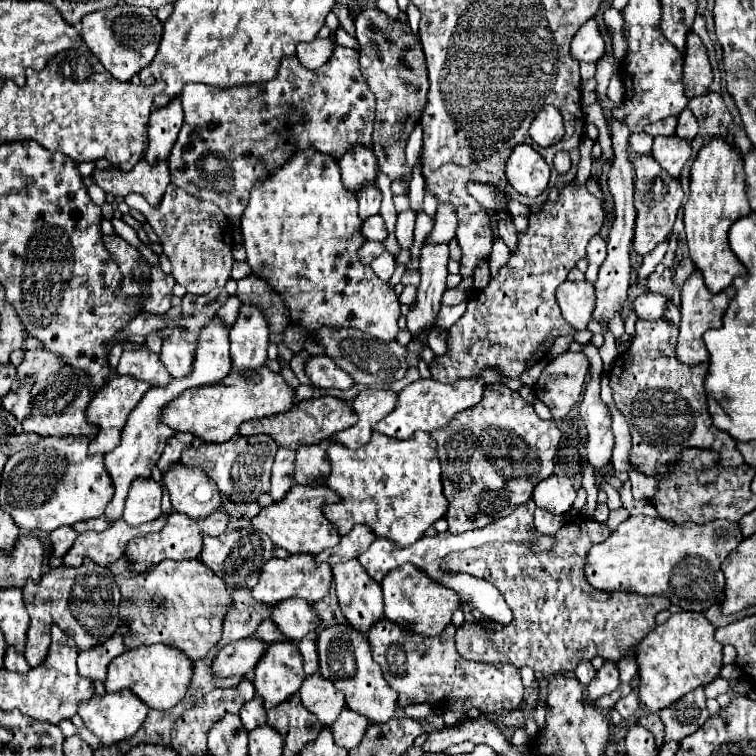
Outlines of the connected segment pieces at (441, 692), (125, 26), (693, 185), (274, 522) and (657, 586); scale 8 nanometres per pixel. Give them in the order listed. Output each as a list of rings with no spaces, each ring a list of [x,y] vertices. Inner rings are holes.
[[[380,619],[380,623],[374,623],[374,627],[370,627],[366,637],[370,639],[374,661],[382,667],[384,677],[392,685],[392,689],[398,691],[398,703],[402,707],[410,703],[430,703],[432,707],[438,707],[438,703],[442,703],[442,707],[454,709],[460,713],[466,713],[472,707],[478,707],[482,713],[504,713],[504,711],[516,709],[522,703],[522,695],[524,695],[520,671],[510,665],[498,667],[498,665],[486,665],[486,663],[474,663],[474,661],[462,659],[462,655],[454,647],[454,633],[456,633],[456,627],[448,625],[440,635],[430,639],[424,635],[406,631],[404,627],[398,627],[398,623]]]
[[[130,9],[116,11],[94,11],[82,17],[82,39],[88,49],[100,59],[100,63],[118,81],[130,81],[134,73],[148,67],[158,53],[162,39],[162,23],[154,13],[134,13]]]
[[[712,139],[698,151],[690,175],[690,199],[684,205],[684,227],[690,257],[696,269],[702,273],[706,287],[712,293],[720,293],[732,285],[734,277],[748,275],[746,267],[740,263],[740,259],[732,253],[728,245],[730,225],[752,211],[746,199],[740,151],[722,139]]]
[[[296,483],[288,491],[288,495],[284,495],[282,501],[274,501],[272,505],[262,507],[262,511],[252,519],[252,527],[264,531],[276,547],[282,547],[292,555],[294,553],[318,555],[324,549],[338,545],[340,541],[340,535],[334,523],[328,521],[320,511],[324,503],[336,503],[336,501],[338,501],[338,495],[322,483],[308,483],[308,487],[302,487]]]
[[[632,515],[604,541],[588,551],[586,579],[600,591],[630,591],[638,595],[664,595],[684,611],[704,613],[724,595],[722,561],[742,541],[738,523],[684,523],[670,525],[658,517]]]

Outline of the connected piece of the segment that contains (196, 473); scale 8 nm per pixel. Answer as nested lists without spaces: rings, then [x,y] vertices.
[[[178,461],[162,475],[162,481],[170,493],[172,509],[192,519],[206,517],[222,505],[218,487],[214,487],[214,481],[198,467],[186,467]]]

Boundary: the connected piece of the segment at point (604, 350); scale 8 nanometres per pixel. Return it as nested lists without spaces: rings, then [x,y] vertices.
[[[602,323],[604,327],[606,327],[606,335],[604,335],[604,345],[600,347],[600,357],[602,357],[602,361],[604,361],[604,373],[610,373],[610,367],[612,367],[612,363],[614,363],[614,359],[618,357],[618,351],[616,351],[616,339],[614,339],[614,335],[608,331],[608,325],[606,323]]]

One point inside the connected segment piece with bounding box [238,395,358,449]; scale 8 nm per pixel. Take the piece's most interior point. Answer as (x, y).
(310, 421)

